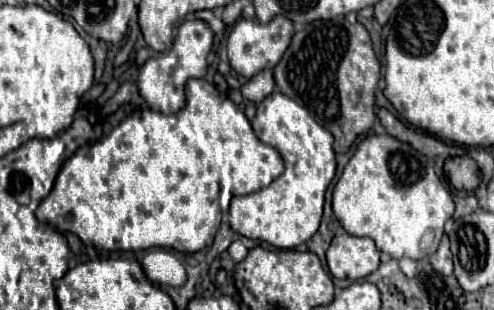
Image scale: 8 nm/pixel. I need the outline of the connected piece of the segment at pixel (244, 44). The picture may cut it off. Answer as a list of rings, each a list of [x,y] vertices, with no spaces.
[[[276,16],[268,24],[238,18],[236,24],[232,26],[232,32],[228,34],[228,60],[230,60],[230,66],[236,70],[236,74],[240,74],[244,78],[252,78],[260,70],[266,70],[266,68],[272,70],[276,66],[276,62],[282,58],[284,50],[290,46],[292,34],[294,34],[292,22],[284,16]]]

